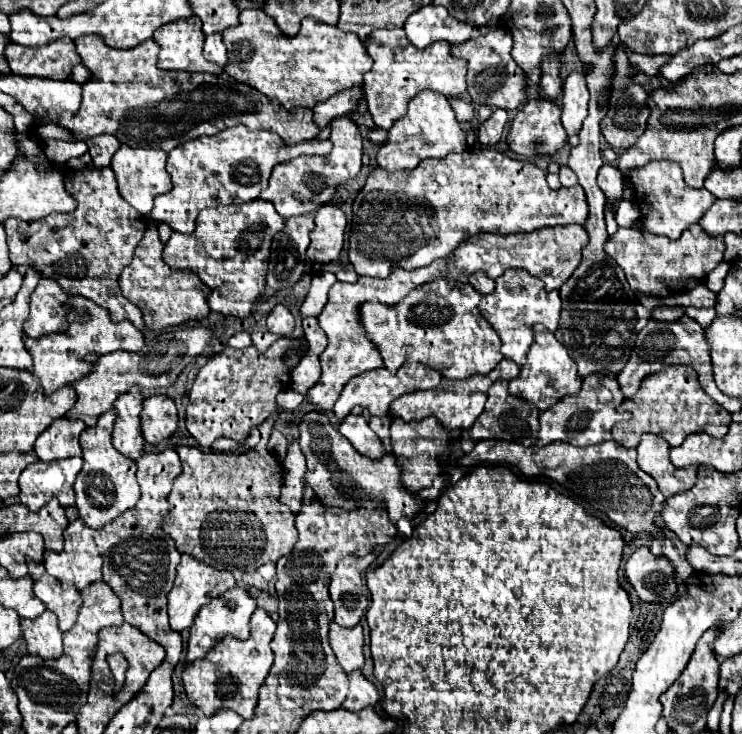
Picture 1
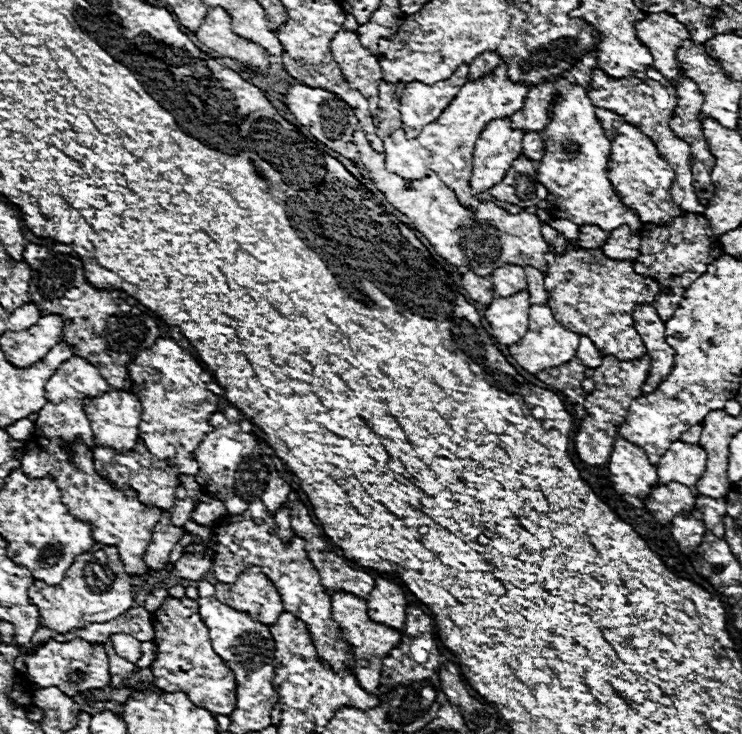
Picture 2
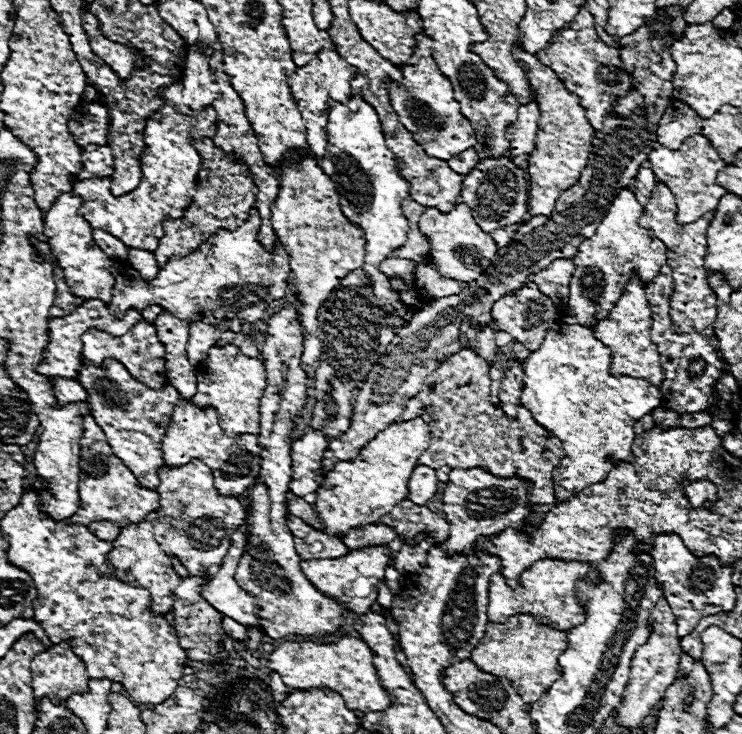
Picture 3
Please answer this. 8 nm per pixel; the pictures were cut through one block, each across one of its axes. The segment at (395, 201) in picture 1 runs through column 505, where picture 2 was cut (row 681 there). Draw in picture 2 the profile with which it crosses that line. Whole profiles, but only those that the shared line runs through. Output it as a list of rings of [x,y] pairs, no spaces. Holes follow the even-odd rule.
[[[164,598],[162,606],[152,612],[154,622],[154,644],[156,660],[150,670],[154,674],[154,684],[162,692],[184,692],[196,702],[196,706],[206,708],[208,712],[230,716],[236,708],[236,684],[232,670],[224,660],[214,652],[208,638],[208,628],[200,620],[198,604],[190,598]]]

